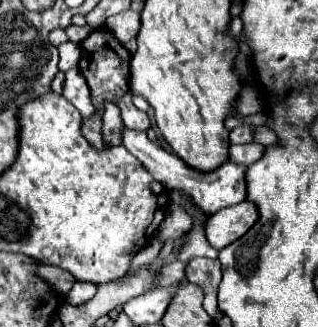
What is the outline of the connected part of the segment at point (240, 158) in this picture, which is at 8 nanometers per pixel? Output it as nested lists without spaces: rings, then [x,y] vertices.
[[[255,142],[241,144],[241,146],[231,146],[229,148],[229,160],[235,162],[235,164],[241,164],[241,166],[249,166],[249,164],[253,164],[261,158],[263,150],[265,148],[261,144],[255,144]]]

